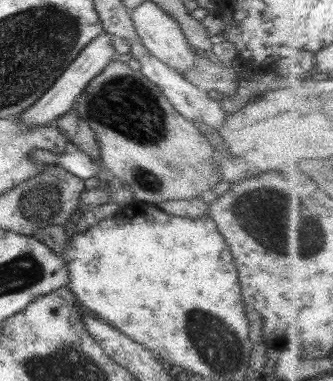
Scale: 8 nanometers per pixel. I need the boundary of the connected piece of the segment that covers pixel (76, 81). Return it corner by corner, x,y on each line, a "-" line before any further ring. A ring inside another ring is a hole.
101,31
95,38
92,38
85,47
83,47
75,58
69,63
69,66
56,78
51,86
43,95
41,95
35,104
23,110
18,119
24,127
38,127
52,122
56,116
61,116
72,110
75,98
81,94
85,86
97,76
109,62
114,60
117,53
112,45
112,40
108,32

